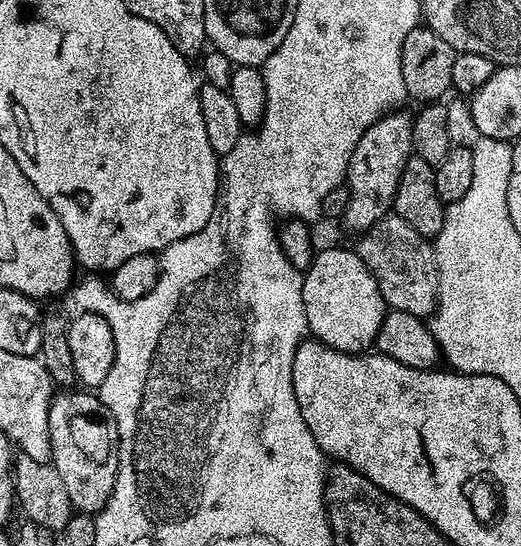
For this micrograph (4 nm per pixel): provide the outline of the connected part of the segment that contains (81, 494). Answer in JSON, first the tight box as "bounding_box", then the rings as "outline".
{"bounding_box":[49,391,121,515],"outline":[[[61,391],[56,394],[53,398],[53,402],[49,404],[49,434],[51,435],[51,447],[53,455],[51,458],[51,464],[54,469],[59,471],[59,475],[63,479],[63,483],[67,487],[67,495],[71,495],[71,503],[73,504],[74,510],[79,513],[88,513],[90,515],[96,515],[101,512],[101,508],[113,498],[113,488],[117,482],[117,472],[119,471],[119,463],[121,462],[121,446],[119,444],[119,438],[117,435],[117,424],[113,418],[112,411],[104,405],[101,401],[100,396],[91,394],[89,391],[81,391],[85,393],[69,393],[73,391]]]}

